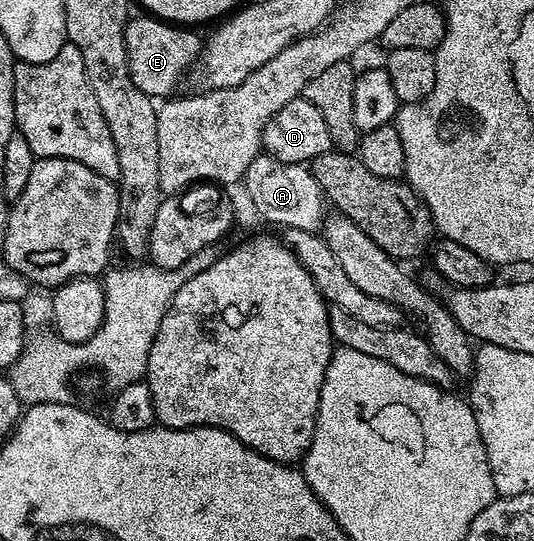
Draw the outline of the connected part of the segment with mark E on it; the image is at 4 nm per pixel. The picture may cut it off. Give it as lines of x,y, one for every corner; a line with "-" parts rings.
154,16
143,17
147,18
132,17
125,28
125,56
129,64
131,79
133,84
137,84
137,88
141,88
141,92
145,92
153,100
167,97
170,99
176,93
174,90
178,88
179,81
183,78
183,70
190,71
198,62
201,53
201,38
191,31
194,29
184,28
182,25
172,24

